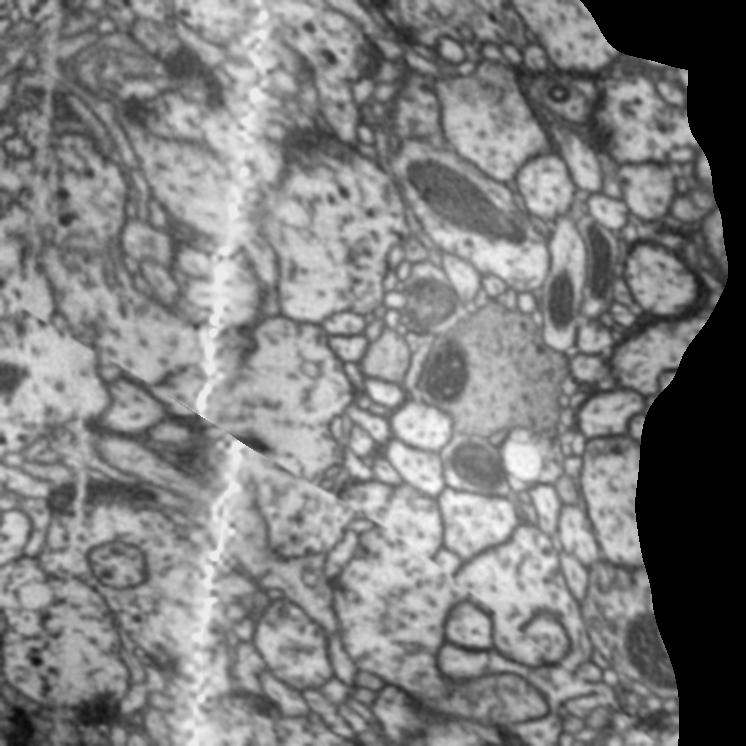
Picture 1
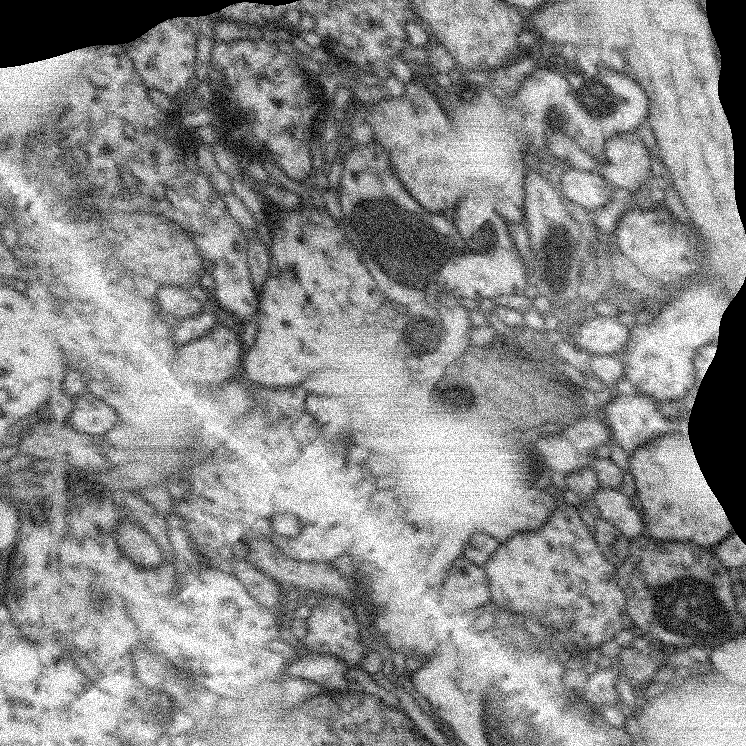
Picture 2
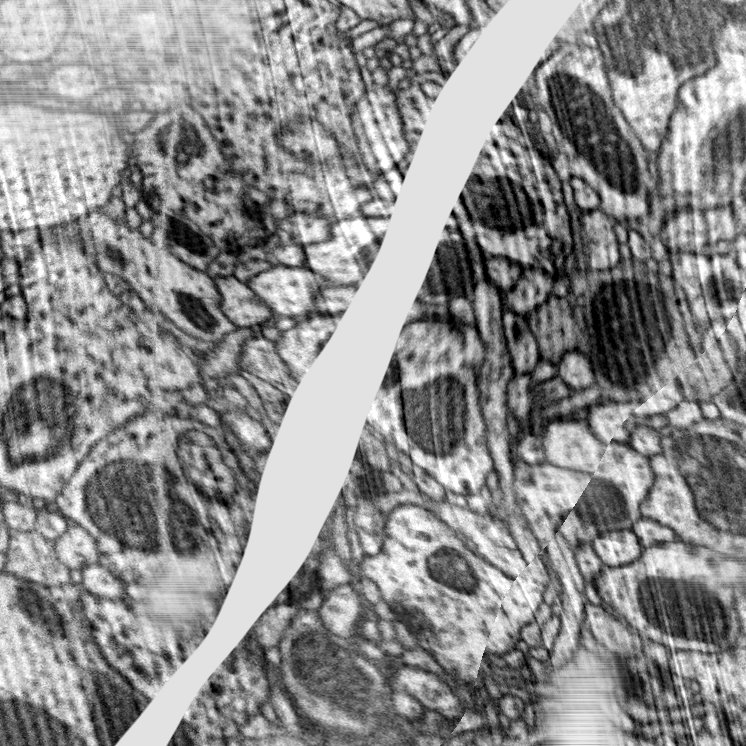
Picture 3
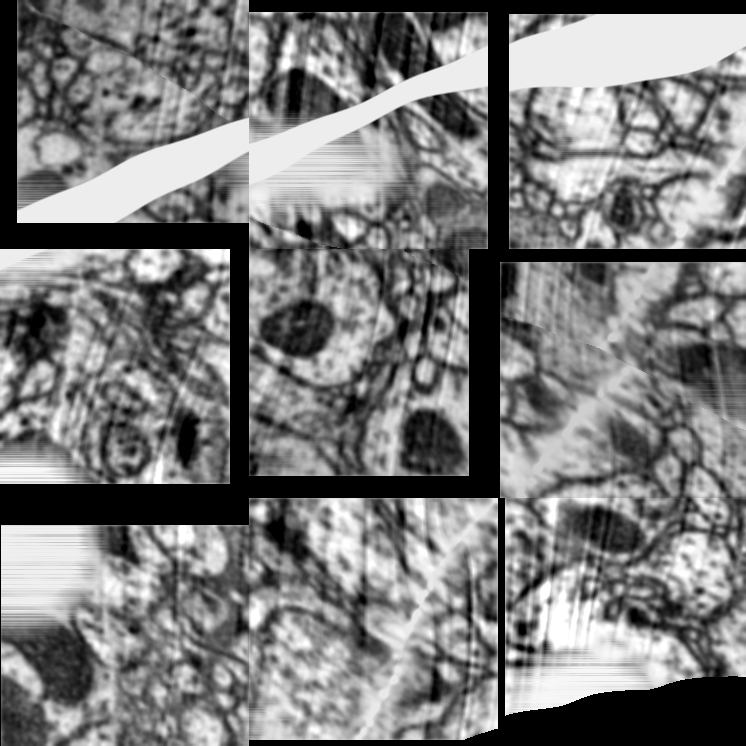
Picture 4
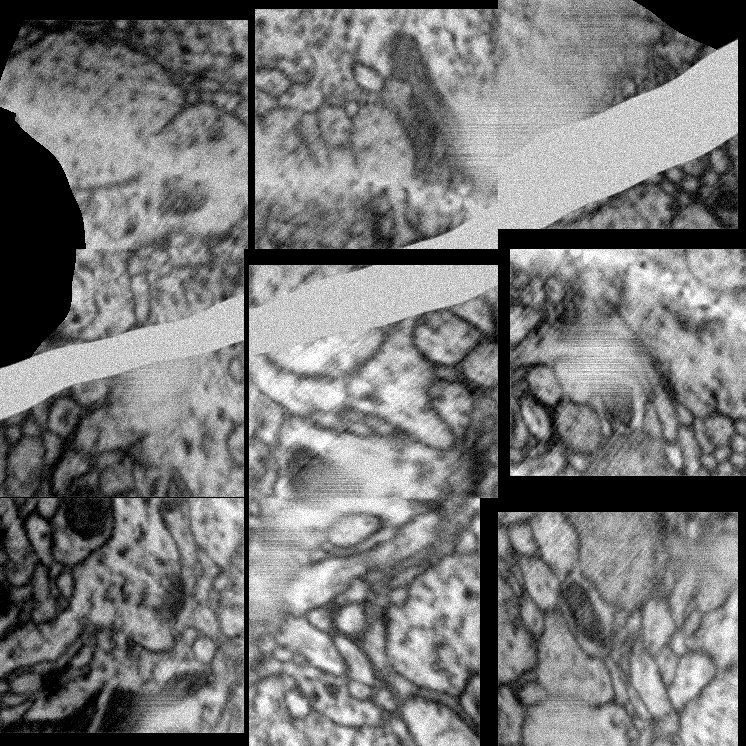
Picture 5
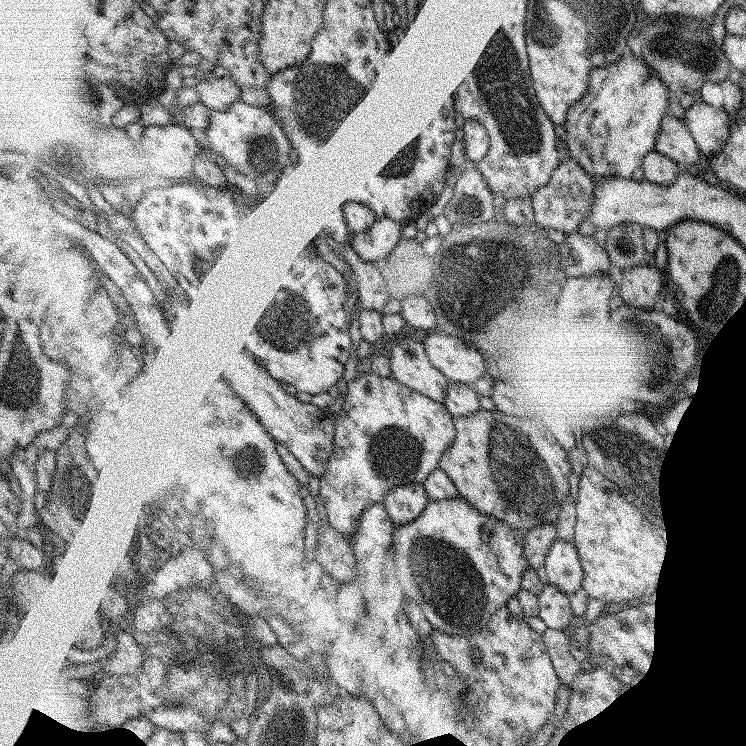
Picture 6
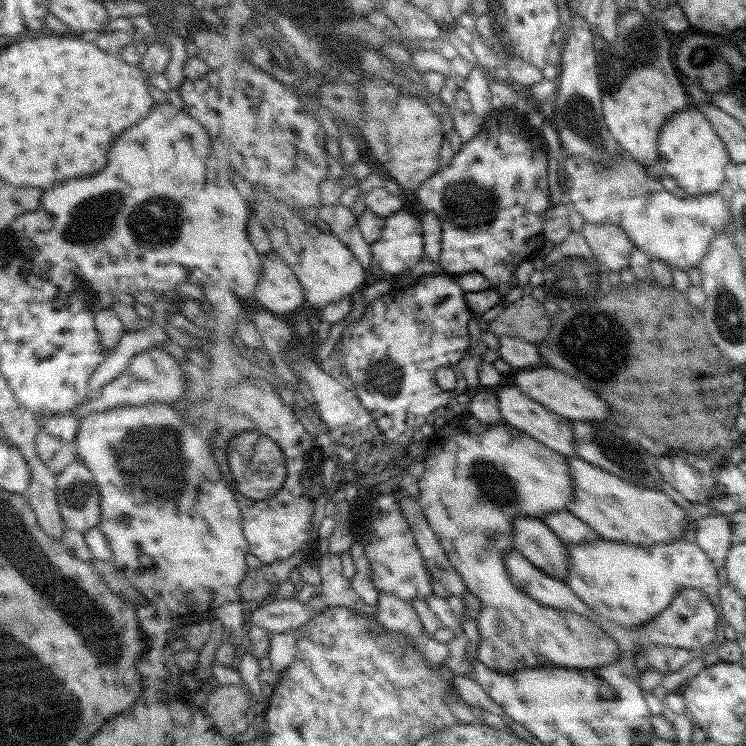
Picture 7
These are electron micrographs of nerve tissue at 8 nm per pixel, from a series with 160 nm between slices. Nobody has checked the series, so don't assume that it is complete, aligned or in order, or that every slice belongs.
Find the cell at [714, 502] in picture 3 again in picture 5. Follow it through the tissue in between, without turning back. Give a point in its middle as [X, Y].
[563, 669]

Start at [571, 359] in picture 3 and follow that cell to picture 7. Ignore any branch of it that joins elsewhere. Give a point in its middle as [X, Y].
[521, 353]

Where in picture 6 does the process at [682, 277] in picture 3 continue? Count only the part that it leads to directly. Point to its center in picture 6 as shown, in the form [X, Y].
[581, 257]

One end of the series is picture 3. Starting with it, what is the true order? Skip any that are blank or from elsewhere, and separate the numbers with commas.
3, 6, 4, 7, 1, 2, 5

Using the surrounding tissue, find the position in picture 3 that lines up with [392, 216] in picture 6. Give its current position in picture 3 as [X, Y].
[532, 271]

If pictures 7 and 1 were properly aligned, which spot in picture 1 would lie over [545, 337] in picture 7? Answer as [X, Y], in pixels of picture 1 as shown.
[417, 369]

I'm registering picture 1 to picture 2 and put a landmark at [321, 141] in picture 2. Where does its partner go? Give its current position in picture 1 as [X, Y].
[371, 96]

